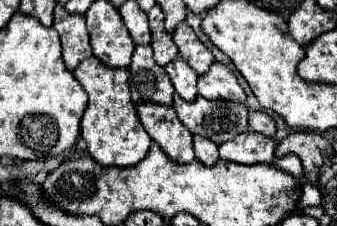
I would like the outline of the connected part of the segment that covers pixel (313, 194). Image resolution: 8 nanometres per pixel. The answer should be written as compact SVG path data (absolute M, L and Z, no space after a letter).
M305 182L302 192L303 195L299 203L301 207L321 205L321 194L317 188L317 185Z

